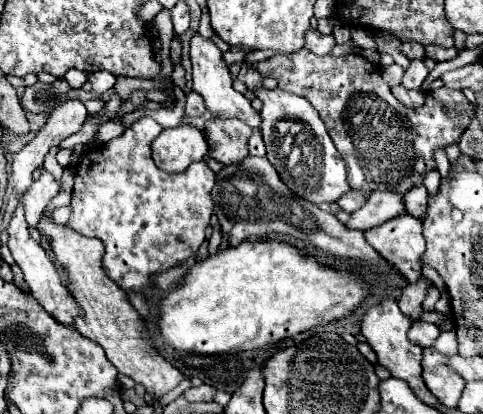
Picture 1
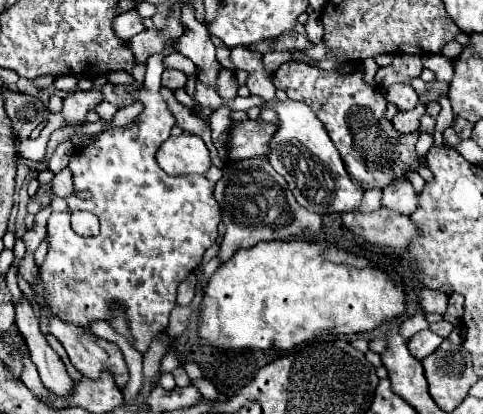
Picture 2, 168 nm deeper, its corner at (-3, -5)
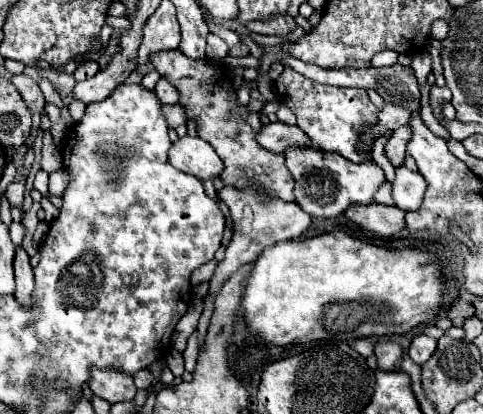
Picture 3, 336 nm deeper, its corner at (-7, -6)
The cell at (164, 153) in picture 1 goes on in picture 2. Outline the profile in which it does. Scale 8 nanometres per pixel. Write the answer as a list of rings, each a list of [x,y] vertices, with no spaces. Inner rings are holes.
[[[197,135],[169,137],[157,151],[159,167],[169,175],[207,173],[211,167],[209,149]]]

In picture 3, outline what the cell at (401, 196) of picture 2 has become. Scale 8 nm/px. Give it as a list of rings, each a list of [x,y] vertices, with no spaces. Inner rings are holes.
[[[403,166],[395,168],[397,178],[393,182],[393,200],[401,210],[417,210],[421,206],[427,182],[419,172],[411,172]]]

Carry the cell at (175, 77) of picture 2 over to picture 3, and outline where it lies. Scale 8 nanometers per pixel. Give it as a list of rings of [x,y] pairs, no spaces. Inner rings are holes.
[[[161,78],[161,80],[157,82],[155,94],[157,94],[157,98],[159,98],[163,104],[175,104],[175,102],[179,100],[179,92],[177,92],[165,78]]]

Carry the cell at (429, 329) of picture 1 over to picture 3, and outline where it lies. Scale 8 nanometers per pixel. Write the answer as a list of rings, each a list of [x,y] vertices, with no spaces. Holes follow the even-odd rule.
[[[419,334],[413,338],[411,342],[411,348],[409,348],[409,356],[417,362],[417,364],[425,364],[431,354],[435,352],[437,348],[437,340],[431,338],[431,336],[425,336],[425,334]]]

